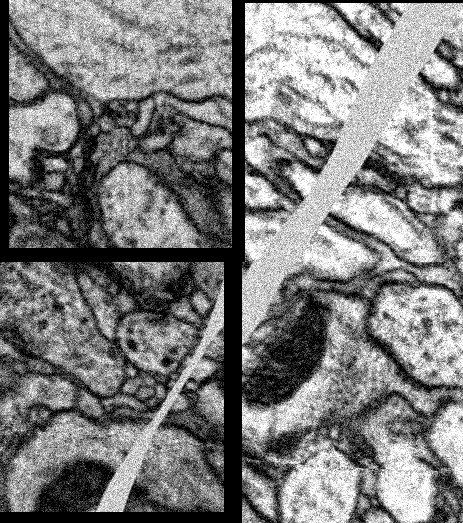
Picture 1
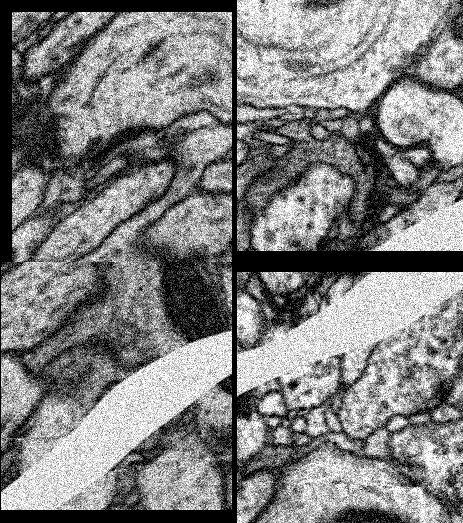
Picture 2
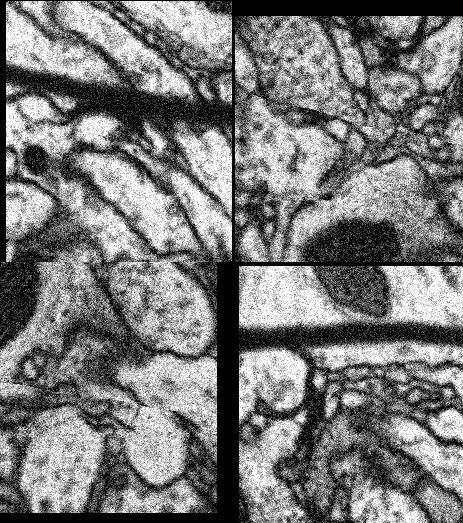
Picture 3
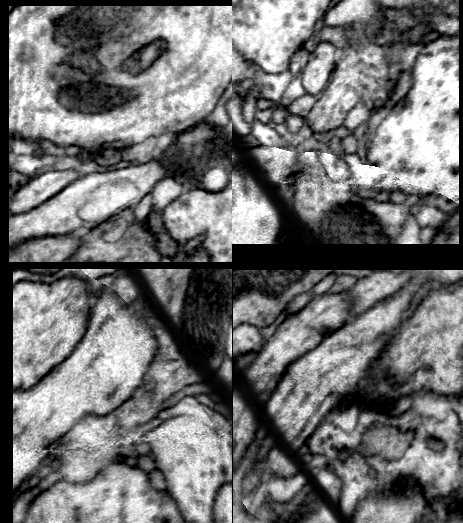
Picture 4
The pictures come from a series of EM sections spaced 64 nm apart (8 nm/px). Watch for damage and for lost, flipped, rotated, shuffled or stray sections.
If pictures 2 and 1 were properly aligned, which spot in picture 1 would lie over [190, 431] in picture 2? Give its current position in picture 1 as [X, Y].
[316, 435]

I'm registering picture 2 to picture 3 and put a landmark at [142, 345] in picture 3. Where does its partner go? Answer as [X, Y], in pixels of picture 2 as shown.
[35, 341]

